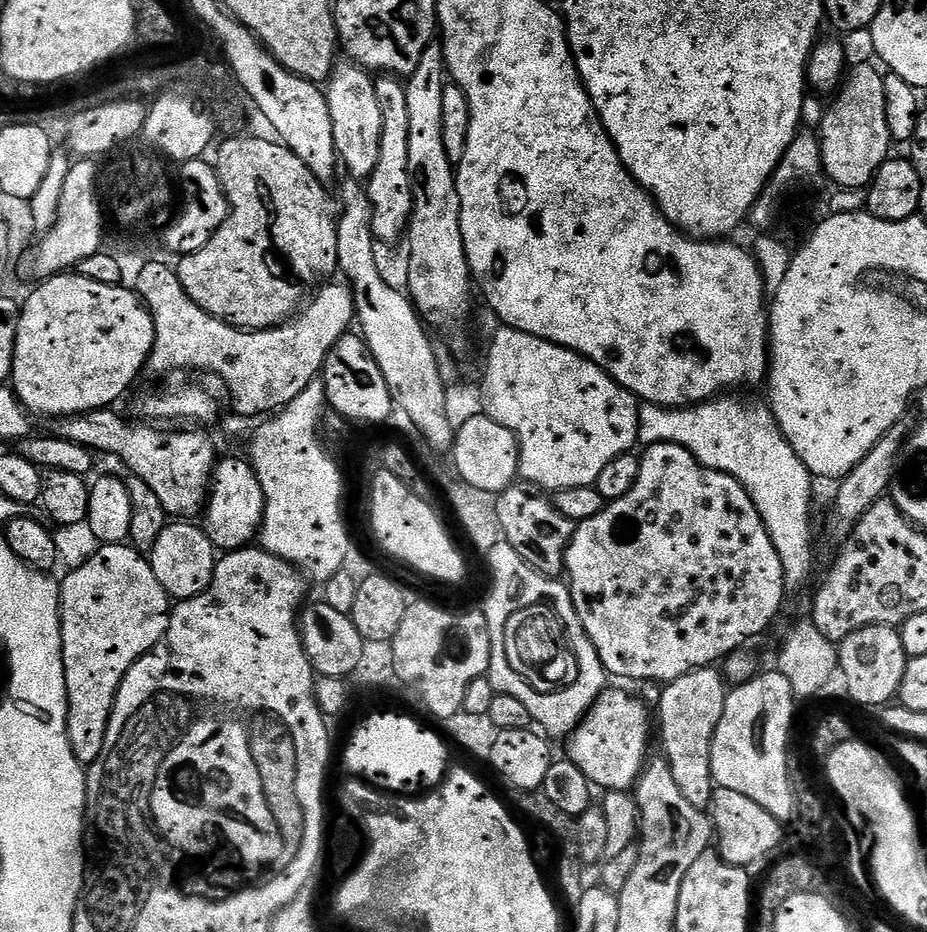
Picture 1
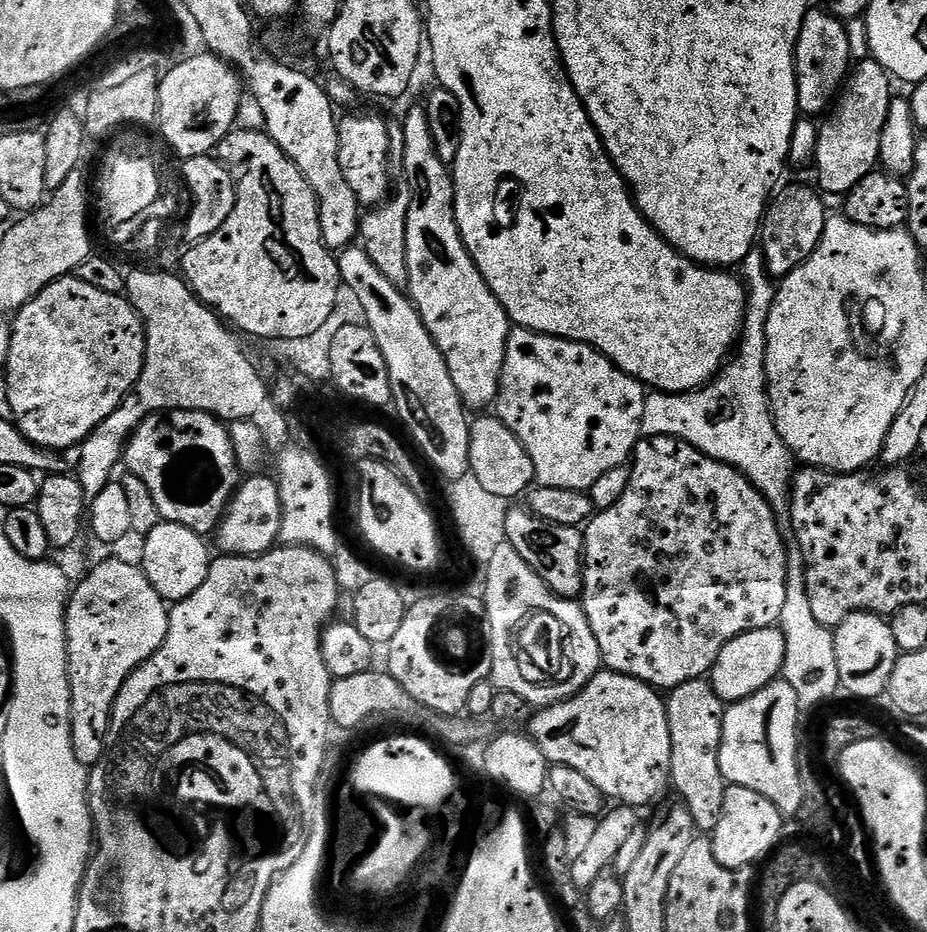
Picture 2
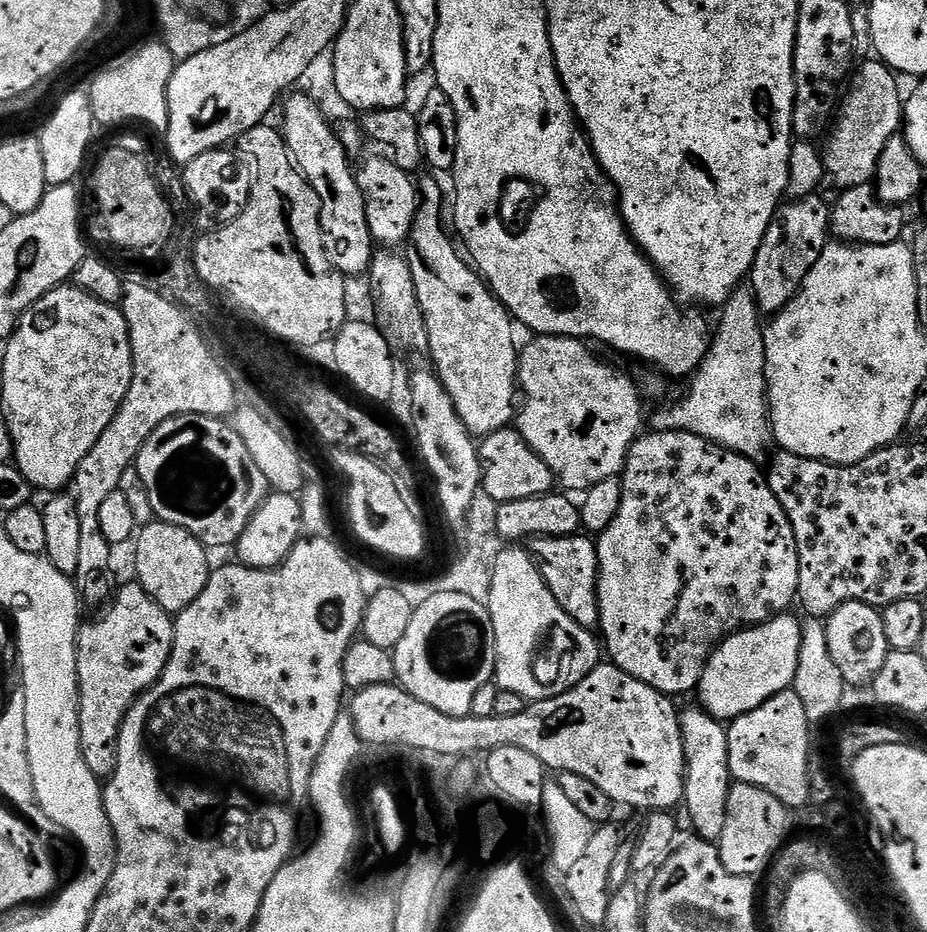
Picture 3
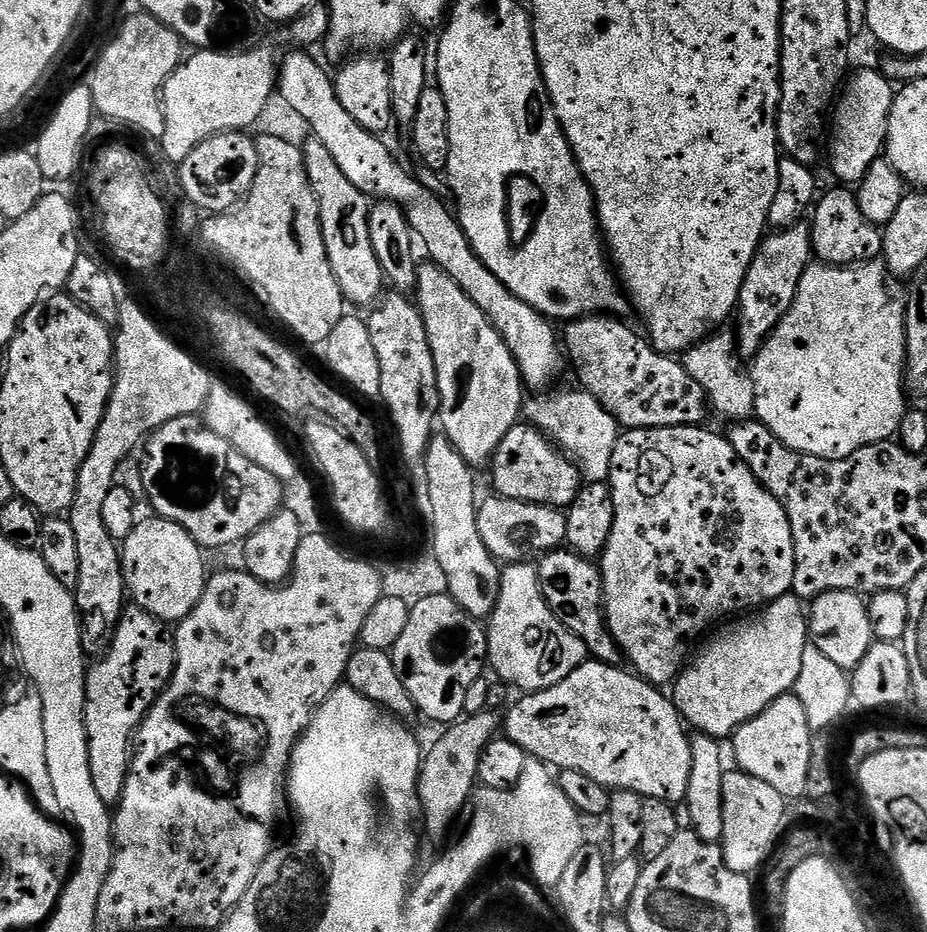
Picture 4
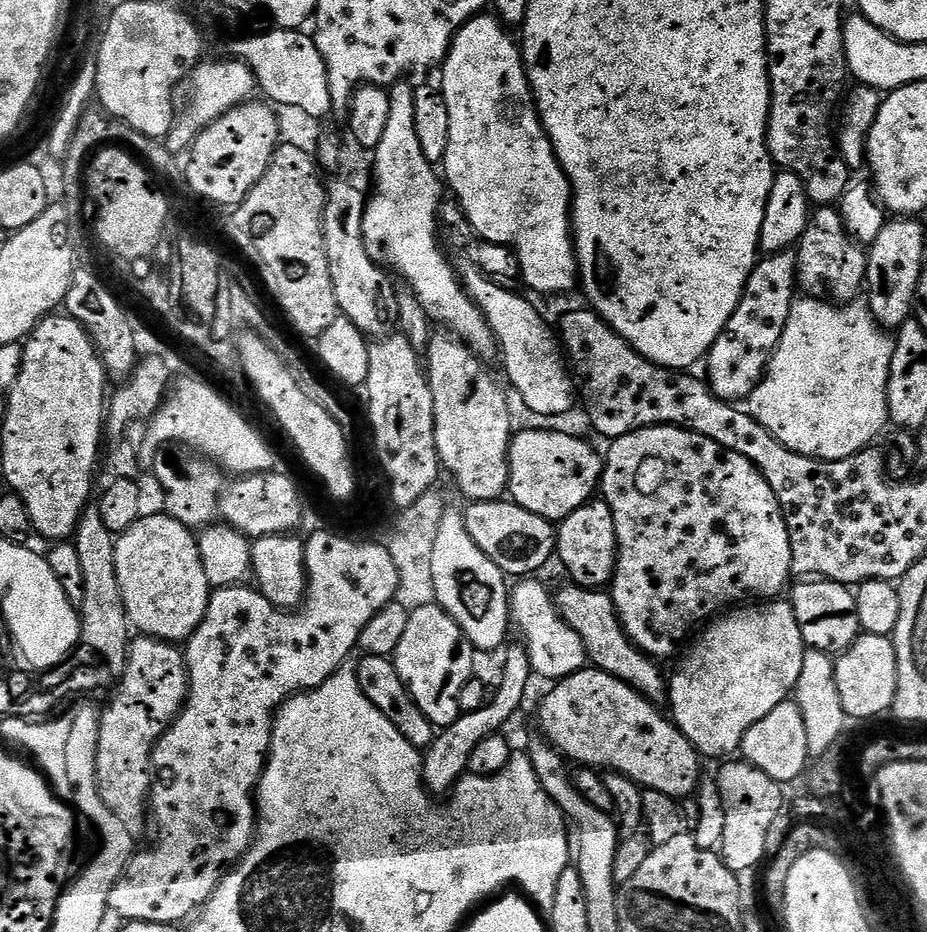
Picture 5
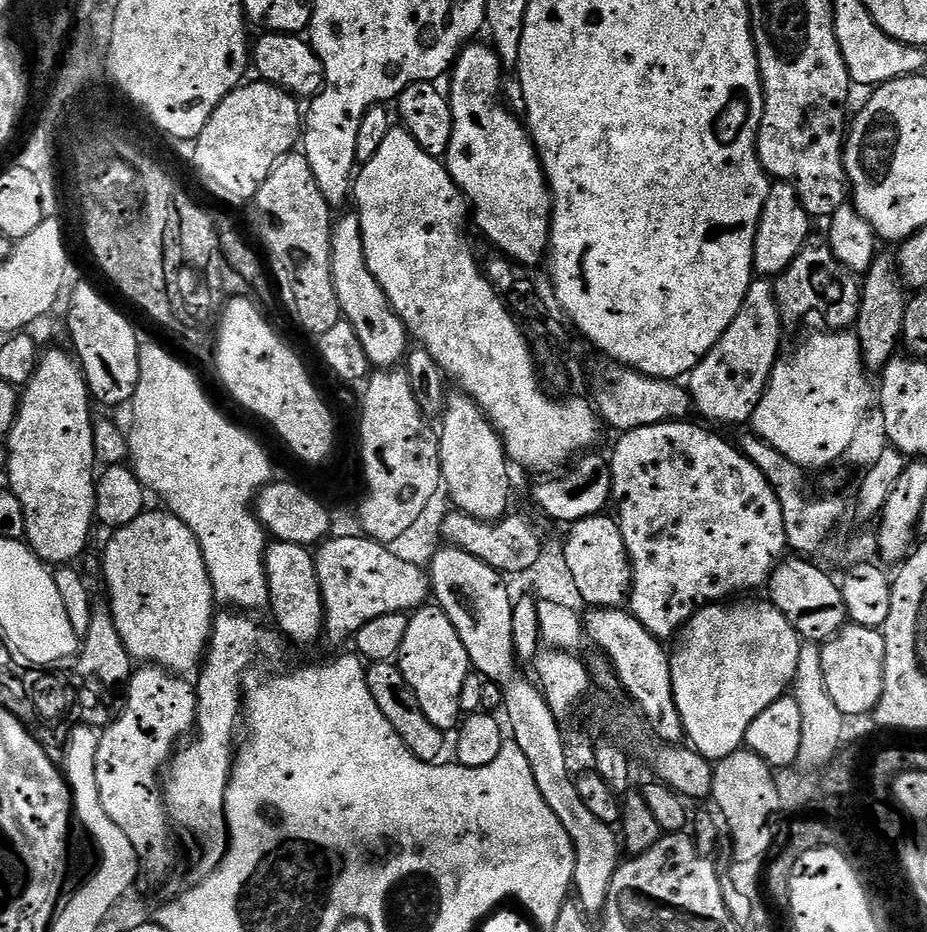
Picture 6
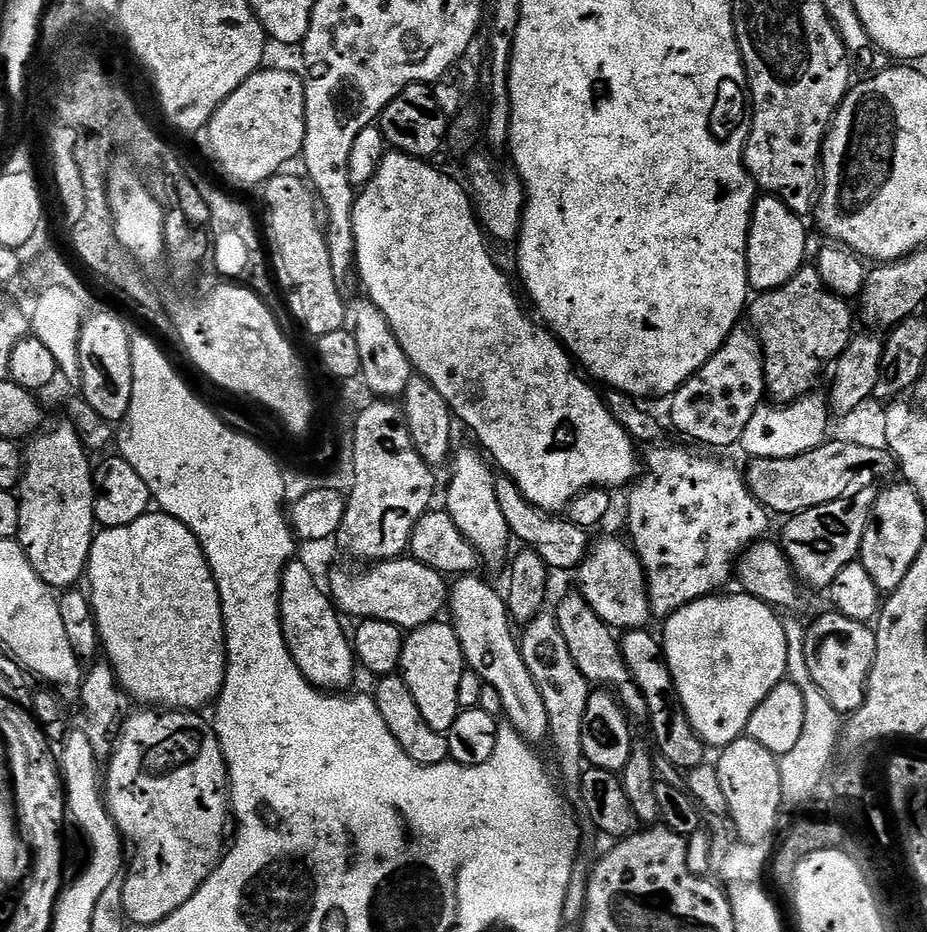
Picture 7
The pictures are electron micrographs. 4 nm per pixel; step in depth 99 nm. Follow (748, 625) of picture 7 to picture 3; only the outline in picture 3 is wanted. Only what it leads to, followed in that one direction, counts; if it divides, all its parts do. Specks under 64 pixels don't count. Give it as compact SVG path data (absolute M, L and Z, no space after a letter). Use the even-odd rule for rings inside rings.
M781 614L765 624L732 633L716 647L700 679L699 703L714 719L737 720L742 714L762 706L780 692L787 692L796 683L798 654L802 646L801 621L792 614Z

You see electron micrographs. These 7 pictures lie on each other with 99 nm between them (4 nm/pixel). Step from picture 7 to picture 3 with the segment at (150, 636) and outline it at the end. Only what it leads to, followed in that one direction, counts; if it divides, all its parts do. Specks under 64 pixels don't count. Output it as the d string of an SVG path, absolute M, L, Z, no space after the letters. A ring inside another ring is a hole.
M153 522L145 524L139 529L135 537L136 544L136 576L135 579L170 614L178 614L206 586L210 575L208 568L209 549L200 543L198 538L194 538L186 530L182 530L173 524L163 522Z

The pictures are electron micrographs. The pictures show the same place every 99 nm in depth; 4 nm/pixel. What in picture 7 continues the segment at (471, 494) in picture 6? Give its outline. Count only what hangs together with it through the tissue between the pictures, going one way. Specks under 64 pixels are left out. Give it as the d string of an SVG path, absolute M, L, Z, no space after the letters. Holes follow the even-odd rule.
M464 448L461 452L459 449L451 457L452 477L448 480L448 497L445 498L443 507L450 514L450 518L454 518L454 526L458 528L462 538L466 538L470 546L474 546L481 561L485 565L488 563L490 567L496 568L504 559L504 563L509 559L510 533L506 526L506 518L498 507L497 495L494 494L496 476L493 469L485 453L473 448Z

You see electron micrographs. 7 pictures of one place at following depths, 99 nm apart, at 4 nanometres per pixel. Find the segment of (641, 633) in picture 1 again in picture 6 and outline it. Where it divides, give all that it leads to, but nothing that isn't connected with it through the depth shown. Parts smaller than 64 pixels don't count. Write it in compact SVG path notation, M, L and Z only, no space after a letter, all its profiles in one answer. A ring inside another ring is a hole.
M669 422L667 424L647 424L641 428L635 428L623 433L616 444L616 449L610 455L610 467L612 470L612 498L611 503L616 504L615 515L618 517L620 533L626 542L628 561L632 563L632 590L630 593L630 611L633 616L646 626L650 634L654 634L657 640L668 642L679 633L680 629L687 624L694 613L709 604L718 604L729 599L731 592L748 592L751 588L763 589L772 577L772 571L780 563L788 548L786 530L782 522L782 506L776 497L776 491L770 486L770 482L746 458L735 443L727 444L720 436L699 428L693 422Z

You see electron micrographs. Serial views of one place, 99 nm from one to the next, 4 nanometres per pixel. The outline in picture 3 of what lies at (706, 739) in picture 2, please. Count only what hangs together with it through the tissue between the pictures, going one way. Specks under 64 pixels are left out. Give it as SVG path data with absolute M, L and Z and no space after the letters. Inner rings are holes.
M702 706L683 709L680 712L680 729L682 730L682 746L684 747L684 799L683 807L688 807L688 820L697 837L701 840L718 842L722 838L722 830L726 827L726 802L730 798L730 790L734 783L730 770L730 746L728 730L721 721L714 719Z

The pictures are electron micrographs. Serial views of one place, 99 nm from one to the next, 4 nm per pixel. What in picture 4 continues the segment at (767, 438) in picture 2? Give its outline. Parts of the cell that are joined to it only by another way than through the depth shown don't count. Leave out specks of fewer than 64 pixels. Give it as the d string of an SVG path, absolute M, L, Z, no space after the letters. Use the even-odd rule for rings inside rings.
M717 330L705 340L695 344L683 353L684 369L702 386L708 394L708 402L713 413L725 416L728 422L739 422L749 419L756 411L754 382L747 371L744 372L736 351L736 338L731 331Z

